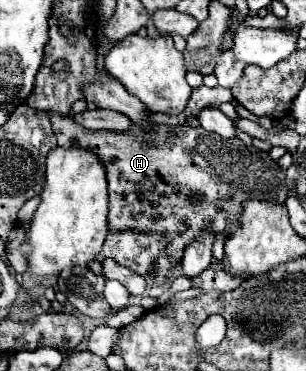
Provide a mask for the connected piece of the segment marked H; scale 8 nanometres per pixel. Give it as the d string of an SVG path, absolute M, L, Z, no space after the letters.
M54 112L52 128L60 148L80 146L94 152L104 164L110 196L108 228L112 234L118 230L138 230L142 234L164 236L166 246L158 262L150 268L150 274L144 276L156 286L170 282L170 272L180 264L182 250L202 230L210 230L214 240L220 236L228 240L240 226L246 200L284 204L288 198L284 170L278 162L268 152L246 146L236 136L222 138L190 124L154 124L154 130L130 126L124 132L88 130L68 116Z

